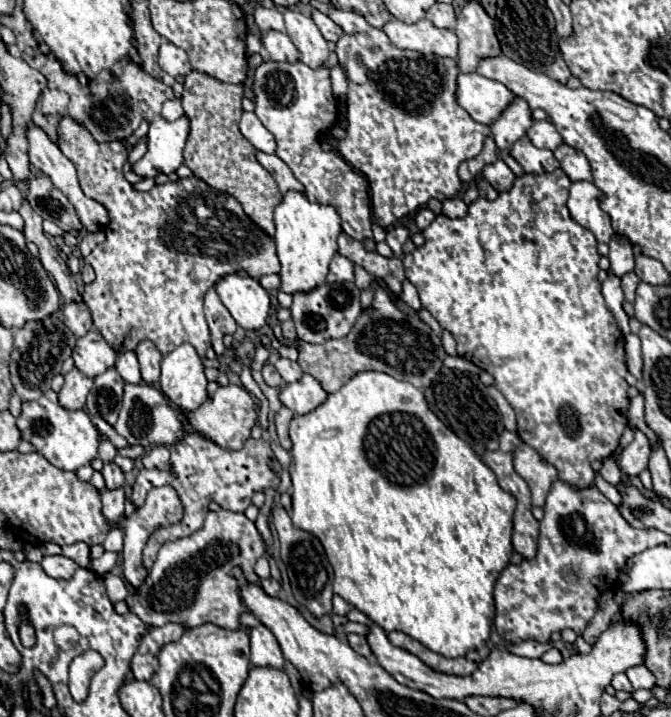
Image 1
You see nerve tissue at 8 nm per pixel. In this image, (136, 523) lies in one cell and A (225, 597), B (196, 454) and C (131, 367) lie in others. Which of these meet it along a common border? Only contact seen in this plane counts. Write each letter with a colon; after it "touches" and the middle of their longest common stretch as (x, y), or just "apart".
A: touches (142, 582)
B: touches (161, 525)
C: apart

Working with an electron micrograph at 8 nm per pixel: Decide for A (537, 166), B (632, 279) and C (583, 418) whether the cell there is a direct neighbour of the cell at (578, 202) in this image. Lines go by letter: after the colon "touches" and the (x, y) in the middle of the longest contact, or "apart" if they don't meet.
A: apart
B: apart
C: touches (575, 220)

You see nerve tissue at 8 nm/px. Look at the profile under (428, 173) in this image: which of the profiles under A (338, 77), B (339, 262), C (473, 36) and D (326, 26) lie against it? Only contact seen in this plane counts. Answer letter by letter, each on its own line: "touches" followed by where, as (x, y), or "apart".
A: touches (346, 80)
B: apart
C: touches (458, 66)
D: touches (333, 22)

